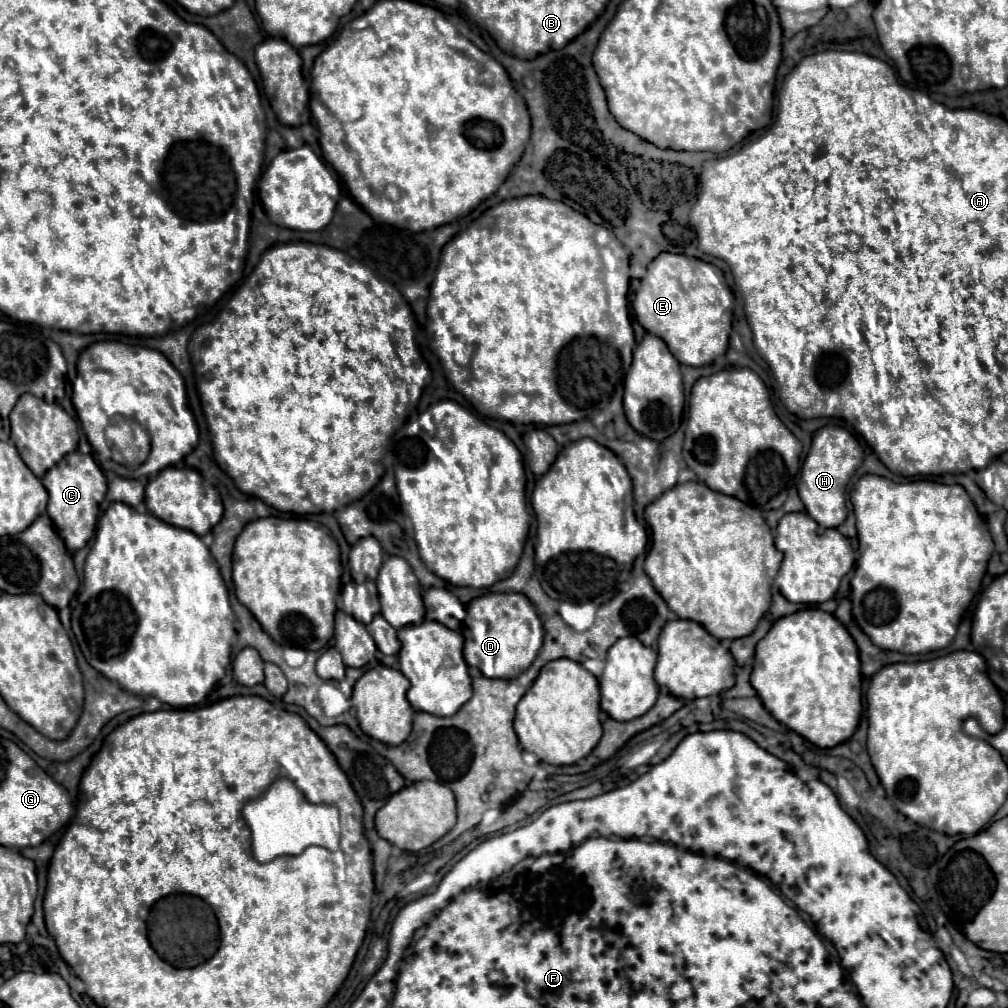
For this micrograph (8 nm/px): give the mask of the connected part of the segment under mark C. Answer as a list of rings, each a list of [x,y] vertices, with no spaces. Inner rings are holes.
[[[71,452],[55,468],[47,470],[41,482],[49,492],[49,502],[47,502],[49,518],[53,520],[67,550],[69,552],[81,550],[95,534],[99,504],[107,492],[107,480],[101,468],[95,464],[95,460],[89,454]]]

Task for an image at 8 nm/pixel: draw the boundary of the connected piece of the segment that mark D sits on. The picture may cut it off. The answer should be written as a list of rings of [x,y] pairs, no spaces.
[[[487,594],[475,598],[467,604],[467,615],[461,626],[464,659],[488,678],[519,676],[519,672],[531,666],[543,644],[541,628],[533,604],[523,594]]]

